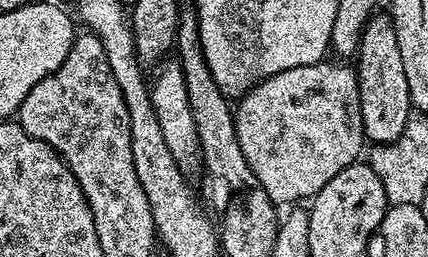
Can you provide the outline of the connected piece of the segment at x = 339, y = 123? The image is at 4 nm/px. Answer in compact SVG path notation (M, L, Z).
M323 59L314 65L273 73L271 77L261 78L237 105L233 116L240 151L244 151L248 167L252 167L256 179L260 179L260 187L268 191L268 199L272 199L275 206L290 207L313 199L328 182L340 175L340 171L344 171L344 167L361 158L358 156L364 146L364 134L360 119L360 87L353 64Z

